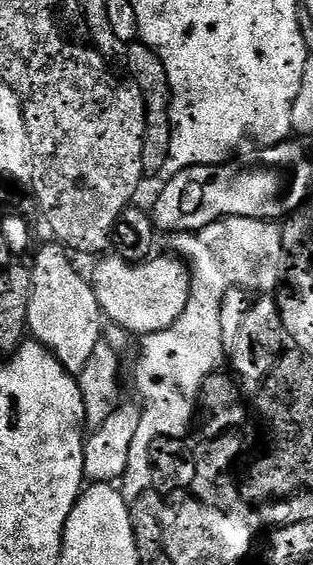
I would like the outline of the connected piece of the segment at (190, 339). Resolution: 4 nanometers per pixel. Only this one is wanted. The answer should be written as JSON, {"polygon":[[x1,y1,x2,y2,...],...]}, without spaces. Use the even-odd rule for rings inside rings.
{"polygon":[[228,216,225,220,218,220,216,224,205,226,200,232,181,232,172,235,170,240,170,251,181,257,191,269,191,293,181,318,177,318,173,326,142,337,141,340,143,353,140,354,139,365,135,368,135,388,139,391,138,399,142,401,143,412,140,426,129,446,128,468,121,479,121,491,128,502,135,500,137,494,145,494,151,488,151,466,147,455,153,442,162,436,183,438,188,435,187,431,192,431,201,386,205,378,224,367,223,299,226,298,227,291,230,288,256,288,256,293,271,294,280,287,281,277,285,272,283,229,278,223,269,220]]}

